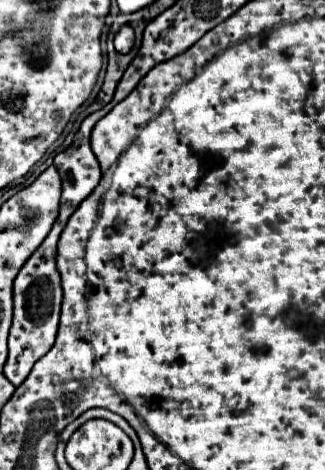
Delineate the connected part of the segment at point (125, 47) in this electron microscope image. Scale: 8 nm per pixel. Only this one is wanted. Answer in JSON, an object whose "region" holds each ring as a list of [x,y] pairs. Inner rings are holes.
{"region":[[[123,26],[115,36],[115,48],[117,52],[125,54],[131,50],[131,46],[133,46],[133,30],[129,26]]]}

